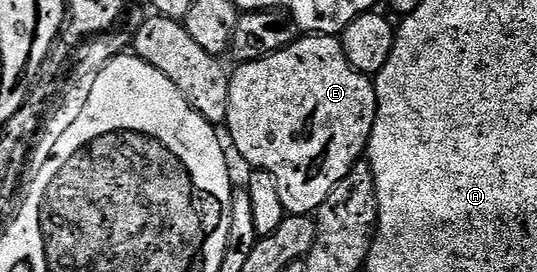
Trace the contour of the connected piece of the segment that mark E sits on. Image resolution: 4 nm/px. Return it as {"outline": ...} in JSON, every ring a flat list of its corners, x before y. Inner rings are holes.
{"outline":[[304,34,296,39,290,46,278,50,269,56,263,56,260,60,251,60,249,64,241,64,230,76,230,110,226,121,226,129,232,135,232,144,236,147,236,152,245,160,252,164,253,169,269,172,278,186,278,195,282,197,282,206,285,213,294,216,307,216,314,214,326,202,330,190,350,174,350,170,365,155,368,139,372,133,372,127,376,121,376,86,363,72,354,70,344,53,344,47,340,45,336,36,317,36,315,34]]}

